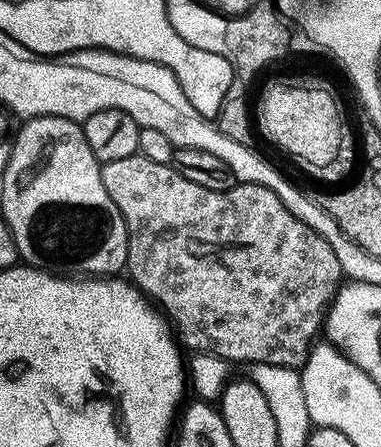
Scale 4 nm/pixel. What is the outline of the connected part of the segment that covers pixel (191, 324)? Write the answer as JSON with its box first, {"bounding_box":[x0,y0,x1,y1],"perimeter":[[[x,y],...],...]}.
{"bounding_box":[102,155,346,370],"perimeter":[[[141,155],[103,166],[102,183],[106,183],[106,191],[110,191],[110,199],[114,199],[118,211],[122,211],[122,219],[126,219],[130,247],[127,276],[145,297],[159,306],[170,322],[179,344],[185,350],[192,349],[193,354],[214,356],[236,367],[237,365],[246,365],[246,367],[277,365],[280,368],[299,370],[308,362],[308,355],[317,340],[315,337],[319,333],[321,336],[328,311],[332,308],[332,302],[336,300],[336,294],[340,292],[346,278],[338,255],[334,255],[334,247],[330,247],[330,243],[326,243],[326,239],[318,235],[318,231],[314,231],[309,225],[302,223],[302,219],[294,216],[286,207],[286,203],[282,203],[282,199],[274,195],[274,191],[261,185],[243,183],[237,183],[232,190],[228,191],[210,191],[184,179],[172,165],[154,163],[153,160]]]}

